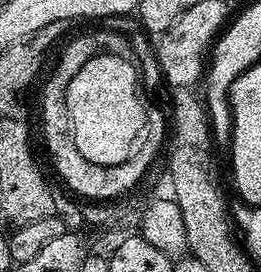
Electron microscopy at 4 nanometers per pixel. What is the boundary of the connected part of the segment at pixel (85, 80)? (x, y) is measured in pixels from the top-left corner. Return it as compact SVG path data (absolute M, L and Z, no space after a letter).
M96 53L76 73L76 77L73 77L72 81L68 81L66 103L76 149L80 149L80 157L84 157L96 165L105 167L120 165L134 150L144 130L147 108L142 107L142 99L138 96L138 75L134 72L134 68L136 67L133 62L118 56Z

